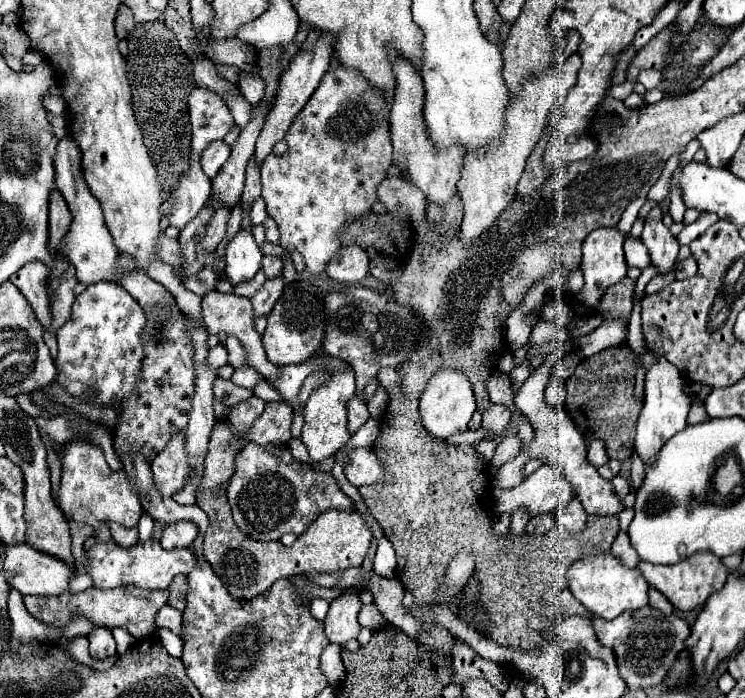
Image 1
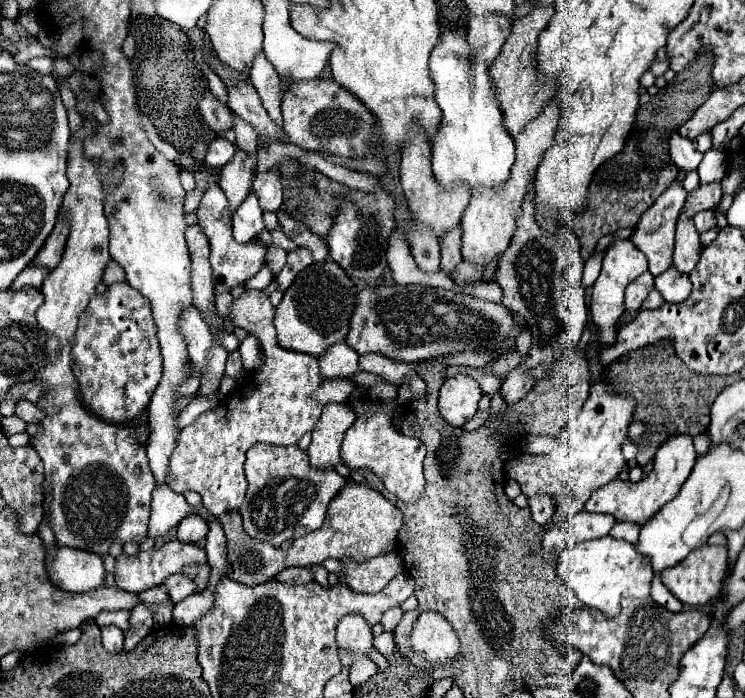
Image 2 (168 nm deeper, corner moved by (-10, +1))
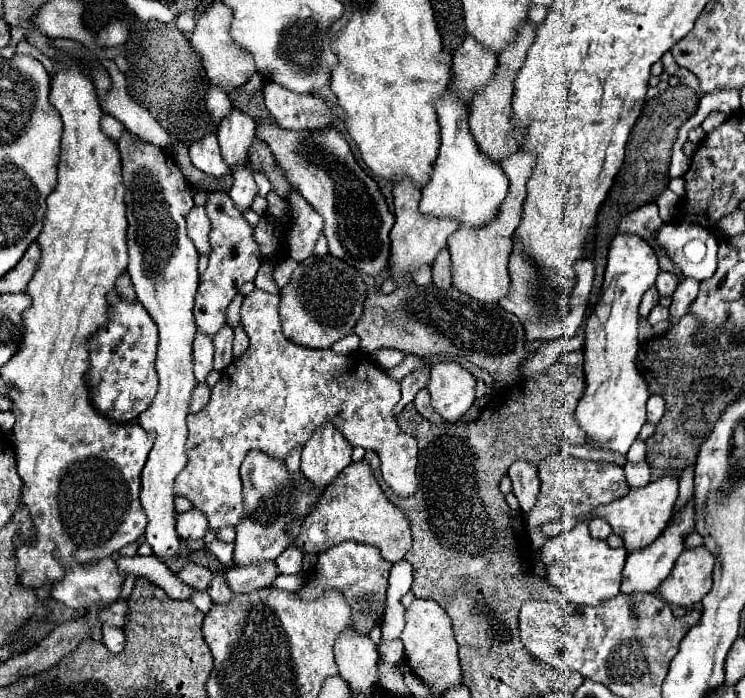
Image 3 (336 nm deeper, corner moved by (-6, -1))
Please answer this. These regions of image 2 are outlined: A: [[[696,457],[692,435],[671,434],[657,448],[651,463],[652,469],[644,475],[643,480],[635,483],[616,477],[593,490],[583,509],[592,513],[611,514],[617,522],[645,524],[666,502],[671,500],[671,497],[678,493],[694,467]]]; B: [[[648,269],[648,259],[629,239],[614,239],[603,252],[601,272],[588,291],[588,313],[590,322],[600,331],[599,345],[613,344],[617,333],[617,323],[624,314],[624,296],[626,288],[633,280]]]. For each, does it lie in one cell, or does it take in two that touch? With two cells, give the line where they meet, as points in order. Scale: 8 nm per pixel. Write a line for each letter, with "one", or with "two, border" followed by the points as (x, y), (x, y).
A: one
B: one

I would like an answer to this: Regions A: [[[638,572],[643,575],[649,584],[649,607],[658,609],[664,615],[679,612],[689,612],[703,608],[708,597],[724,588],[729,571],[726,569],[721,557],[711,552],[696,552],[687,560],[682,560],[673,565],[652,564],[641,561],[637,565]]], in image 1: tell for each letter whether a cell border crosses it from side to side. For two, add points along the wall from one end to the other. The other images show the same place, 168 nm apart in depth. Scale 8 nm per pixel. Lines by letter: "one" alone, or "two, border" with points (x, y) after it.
A: two, border (649, 586), (654, 587), (674, 609)

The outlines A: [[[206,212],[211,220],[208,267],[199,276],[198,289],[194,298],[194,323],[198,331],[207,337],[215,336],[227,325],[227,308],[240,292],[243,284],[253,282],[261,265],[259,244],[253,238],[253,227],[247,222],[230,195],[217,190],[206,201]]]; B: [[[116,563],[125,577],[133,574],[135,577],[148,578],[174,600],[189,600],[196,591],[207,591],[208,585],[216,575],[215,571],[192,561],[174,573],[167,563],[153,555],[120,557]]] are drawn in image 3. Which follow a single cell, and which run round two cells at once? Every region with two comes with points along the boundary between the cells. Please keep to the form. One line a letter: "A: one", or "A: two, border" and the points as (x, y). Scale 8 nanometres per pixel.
A: one
B: two, border (177, 573), (183, 581), (192, 585), (197, 590)

